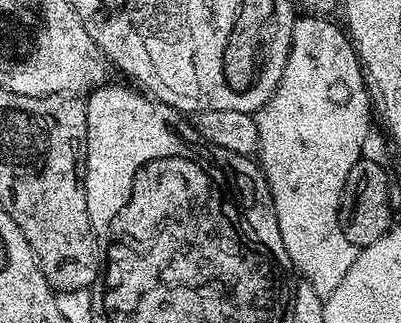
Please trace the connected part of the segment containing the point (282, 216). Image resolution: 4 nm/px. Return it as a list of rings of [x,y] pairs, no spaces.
[[[305,16],[298,17],[293,24],[293,33],[288,39],[289,59],[285,62],[285,67],[281,70],[281,79],[277,82],[277,87],[273,90],[273,95],[264,99],[260,110],[256,111],[257,140],[259,143],[259,165],[265,179],[269,181],[269,191],[273,197],[273,207],[277,213],[277,223],[279,224],[279,236],[283,236],[283,248],[287,248],[287,256],[294,271],[301,270],[300,277],[306,282],[310,282],[315,288],[315,292],[322,296],[327,296],[335,292],[351,268],[351,264],[357,258],[358,247],[352,246],[347,240],[347,236],[341,230],[341,219],[339,211],[341,209],[341,193],[345,187],[347,176],[351,168],[363,157],[361,150],[365,146],[365,137],[369,134],[369,114],[371,118],[371,103],[369,101],[369,89],[365,86],[365,77],[361,74],[361,61],[357,59],[357,54],[353,50],[353,44],[349,41],[348,33],[340,25],[328,22],[325,16]]]

